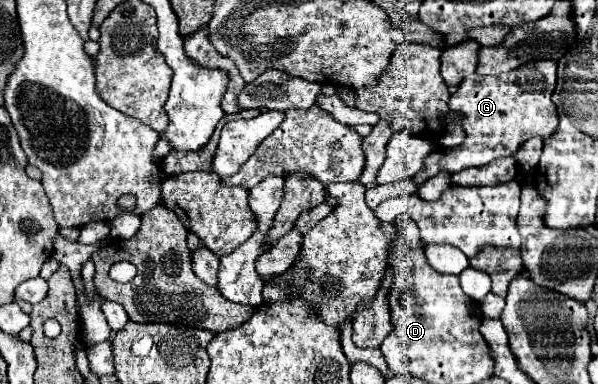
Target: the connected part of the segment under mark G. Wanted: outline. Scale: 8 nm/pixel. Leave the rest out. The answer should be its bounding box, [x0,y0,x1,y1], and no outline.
[413,60,557,192]

